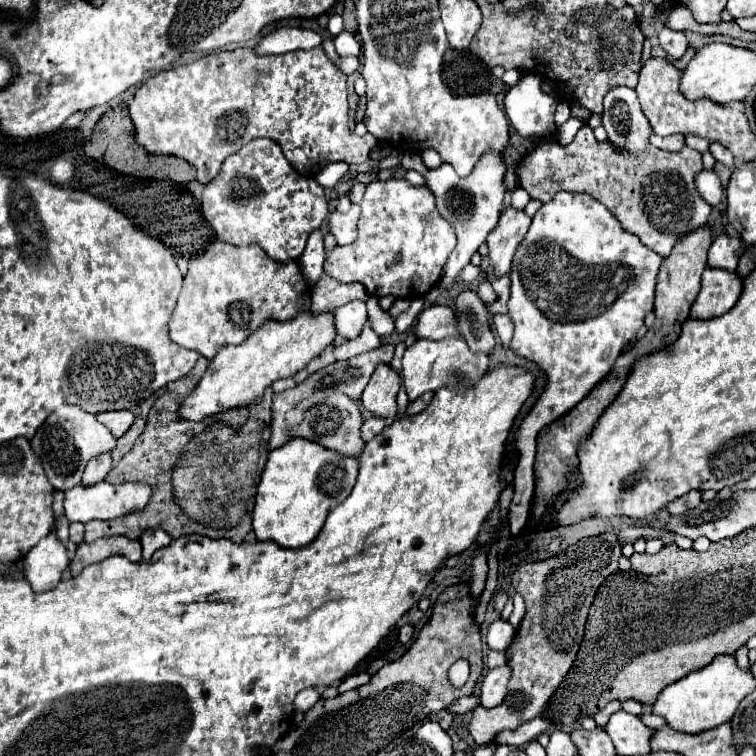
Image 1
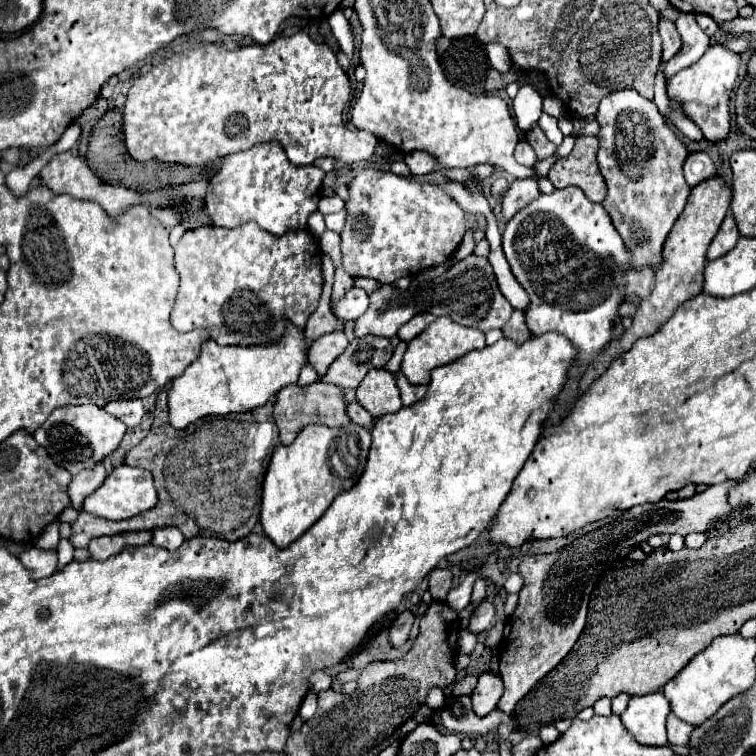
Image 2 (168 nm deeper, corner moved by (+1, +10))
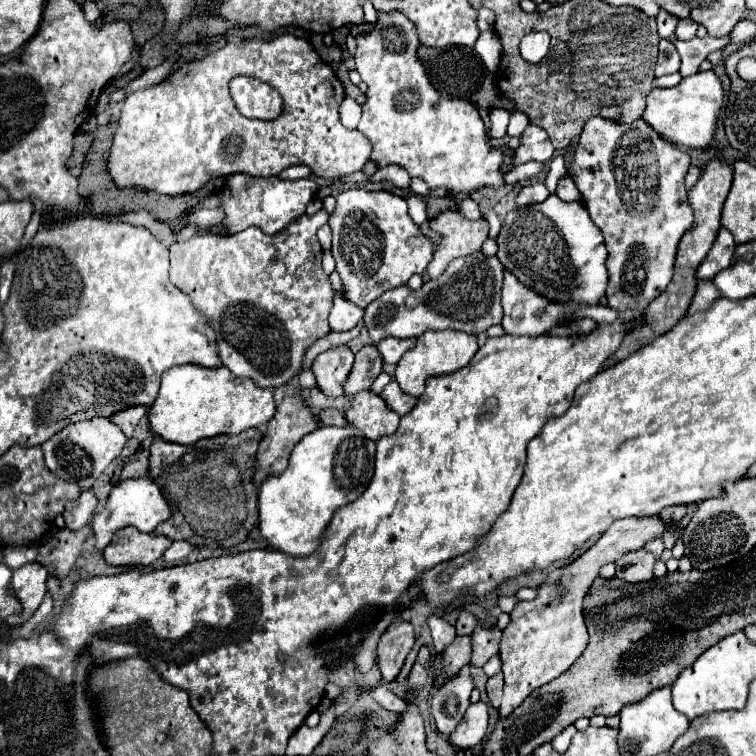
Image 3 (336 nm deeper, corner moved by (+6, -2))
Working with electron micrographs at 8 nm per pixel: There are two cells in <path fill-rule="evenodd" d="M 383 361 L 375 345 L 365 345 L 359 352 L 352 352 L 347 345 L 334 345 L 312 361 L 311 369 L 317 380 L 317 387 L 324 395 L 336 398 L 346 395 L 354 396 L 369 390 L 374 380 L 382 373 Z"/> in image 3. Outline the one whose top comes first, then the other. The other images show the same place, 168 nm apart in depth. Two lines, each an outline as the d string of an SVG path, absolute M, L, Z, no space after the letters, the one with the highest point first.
M334 345L312 361L311 369L317 380L317 387L324 395L336 398L344 395L346 383L355 360L355 353L347 345Z
M365 345L355 354L353 368L344 383L344 395L354 396L369 390L382 373L383 361L375 345Z

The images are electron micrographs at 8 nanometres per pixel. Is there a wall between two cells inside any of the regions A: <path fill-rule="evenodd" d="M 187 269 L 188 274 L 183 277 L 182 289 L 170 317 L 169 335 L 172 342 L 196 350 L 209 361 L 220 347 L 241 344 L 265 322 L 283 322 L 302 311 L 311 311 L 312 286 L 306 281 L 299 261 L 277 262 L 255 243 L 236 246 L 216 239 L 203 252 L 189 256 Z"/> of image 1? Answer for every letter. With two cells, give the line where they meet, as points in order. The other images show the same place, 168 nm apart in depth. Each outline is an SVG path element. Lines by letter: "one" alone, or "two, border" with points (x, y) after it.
A: one

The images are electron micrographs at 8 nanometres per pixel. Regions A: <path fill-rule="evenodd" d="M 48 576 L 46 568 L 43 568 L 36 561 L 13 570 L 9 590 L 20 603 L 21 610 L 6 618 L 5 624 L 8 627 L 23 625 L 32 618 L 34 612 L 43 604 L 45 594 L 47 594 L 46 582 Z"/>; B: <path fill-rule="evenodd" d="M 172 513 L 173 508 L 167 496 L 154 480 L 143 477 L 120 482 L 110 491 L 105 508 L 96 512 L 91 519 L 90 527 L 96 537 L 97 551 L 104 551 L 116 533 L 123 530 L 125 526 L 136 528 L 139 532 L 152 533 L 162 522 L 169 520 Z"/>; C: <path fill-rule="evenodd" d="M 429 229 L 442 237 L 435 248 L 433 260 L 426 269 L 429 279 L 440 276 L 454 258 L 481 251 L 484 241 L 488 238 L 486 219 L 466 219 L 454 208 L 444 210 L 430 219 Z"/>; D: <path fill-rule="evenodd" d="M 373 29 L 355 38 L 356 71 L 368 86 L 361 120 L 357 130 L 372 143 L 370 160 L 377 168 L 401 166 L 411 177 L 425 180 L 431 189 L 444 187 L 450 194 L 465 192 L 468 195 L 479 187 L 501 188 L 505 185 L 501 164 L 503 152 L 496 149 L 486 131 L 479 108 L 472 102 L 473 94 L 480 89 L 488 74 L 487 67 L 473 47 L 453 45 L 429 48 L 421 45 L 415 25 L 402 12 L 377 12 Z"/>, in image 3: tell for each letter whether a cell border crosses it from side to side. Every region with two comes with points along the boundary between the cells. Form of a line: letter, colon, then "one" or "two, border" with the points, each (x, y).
A: one
B: one
C: one
D: two, border (420, 44), (415, 57), (423, 65), (429, 83), (443, 97), (467, 99), (473, 103)

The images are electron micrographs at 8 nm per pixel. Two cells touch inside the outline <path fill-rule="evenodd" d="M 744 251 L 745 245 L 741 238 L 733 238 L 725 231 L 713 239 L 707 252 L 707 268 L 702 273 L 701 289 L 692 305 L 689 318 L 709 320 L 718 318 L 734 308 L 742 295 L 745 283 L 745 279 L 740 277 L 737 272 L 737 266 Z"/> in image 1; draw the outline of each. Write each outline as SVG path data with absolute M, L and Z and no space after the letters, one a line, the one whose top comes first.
M724 231L713 239L712 245L708 249L707 267L737 271L744 251L745 245L741 238L733 238Z
M705 268L701 289L692 305L689 318L718 318L734 308L742 295L745 279L737 271Z

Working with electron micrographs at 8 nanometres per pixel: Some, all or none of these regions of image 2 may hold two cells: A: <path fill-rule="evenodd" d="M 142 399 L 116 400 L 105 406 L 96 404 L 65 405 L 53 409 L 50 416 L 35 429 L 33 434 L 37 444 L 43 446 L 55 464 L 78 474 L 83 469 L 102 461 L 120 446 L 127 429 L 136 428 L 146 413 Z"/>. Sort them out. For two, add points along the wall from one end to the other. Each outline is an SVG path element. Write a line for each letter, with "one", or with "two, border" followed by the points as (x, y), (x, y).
A: two, border (102, 406), (114, 415), (127, 428)

